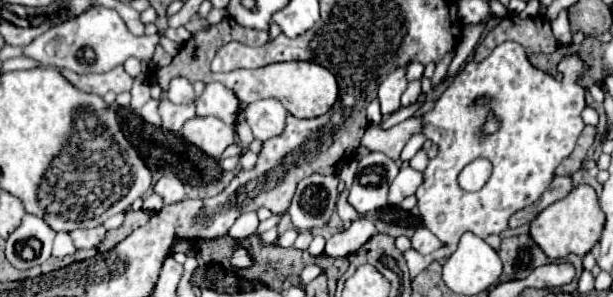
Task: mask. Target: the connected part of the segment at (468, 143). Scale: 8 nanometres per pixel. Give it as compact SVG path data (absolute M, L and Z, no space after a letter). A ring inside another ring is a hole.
M503 42L483 62L467 62L467 66L455 76L453 84L441 94L441 98L435 102L435 106L429 112L425 112L421 116L411 116L389 130L381 130L377 126L377 128L369 128L365 132L361 144L369 152L383 152L385 156L393 160L400 158L406 143L416 134L425 134L439 150L437 156L429 160L427 168L423 172L423 184L419 186L415 196L419 200L417 206L419 206L423 224L441 240L441 248L431 252L427 256L427 262L419 262L419 272L431 260L445 260L447 256L451 256L455 252L457 242L463 236L463 232L473 232L479 238L487 238L489 234L501 234L503 230L507 230L507 222L509 222L511 214L533 204L549 188L555 168L559 166L559 162L563 158L567 158L573 152L575 142L585 128L581 112L585 110L587 104L585 104L585 88L579 84L579 80L583 78L587 68L589 66L579 58L579 54L567 54L559 62L563 80L555 80L553 76L549 76L543 70L537 70L529 62L521 44ZM475 100L491 100L491 108L487 108L487 104L475 104ZM489 112L493 112L501 120L501 128L497 134L493 134L485 140L479 140L475 134L477 134L479 126L485 122ZM475 158L491 160L493 174L481 190L465 192L459 188L457 176L463 170L463 166L467 166Z

